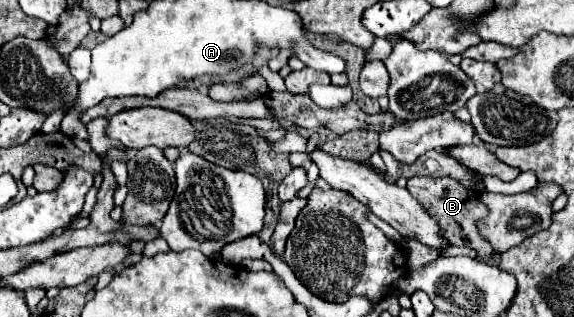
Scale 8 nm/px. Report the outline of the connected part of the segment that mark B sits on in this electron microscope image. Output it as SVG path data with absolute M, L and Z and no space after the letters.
M411 177L407 181L407 189L409 193L427 209L427 213L439 223L443 237L451 243L451 245L459 245L459 247L471 247L477 251L479 259L487 259L487 257L495 257L495 251L491 249L491 245L481 239L481 235L477 233L477 225L475 221L487 215L487 207L483 203L479 203L477 193L475 191L467 191L461 183L457 183L455 179L447 177L439 177L439 179L427 179L427 177Z

